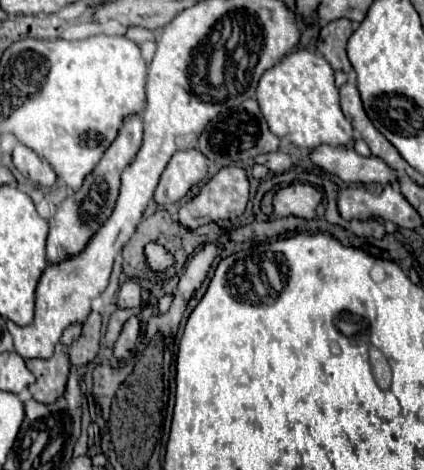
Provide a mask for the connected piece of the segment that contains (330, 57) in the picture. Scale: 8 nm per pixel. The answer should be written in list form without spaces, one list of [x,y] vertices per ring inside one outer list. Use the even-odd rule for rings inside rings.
[[[335,19],[319,29],[317,51],[331,63],[335,71],[343,71],[343,73],[351,71],[351,63],[345,53],[345,45],[351,33],[353,33],[353,27],[351,27],[351,21],[347,19]]]

